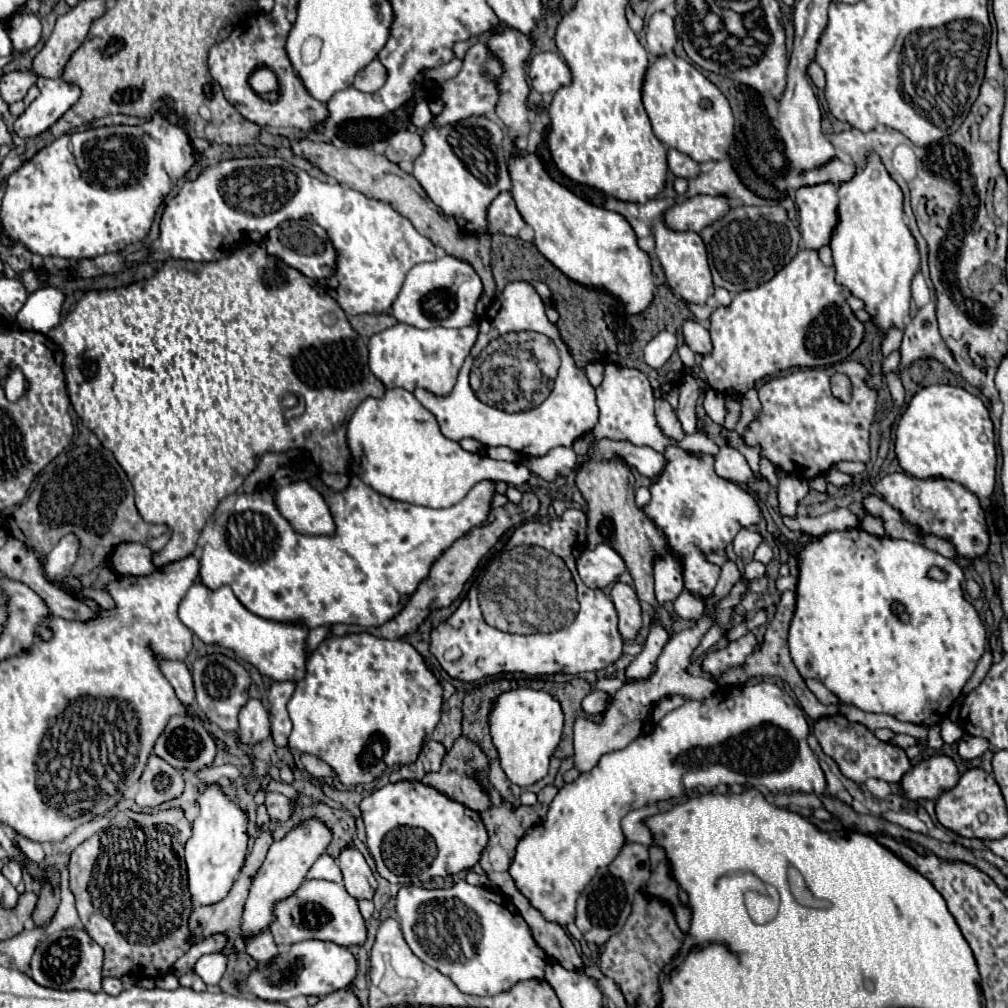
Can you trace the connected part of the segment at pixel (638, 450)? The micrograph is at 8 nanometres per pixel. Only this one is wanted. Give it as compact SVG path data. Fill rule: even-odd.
M600 440L596 442L596 448L604 458L620 456L624 462L628 462L632 468L636 468L642 476L655 479L664 468L664 456L648 446L634 446L628 442L614 442L614 440Z

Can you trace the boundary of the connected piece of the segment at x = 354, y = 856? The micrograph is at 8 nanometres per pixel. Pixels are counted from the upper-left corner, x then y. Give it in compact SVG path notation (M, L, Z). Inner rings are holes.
M344 850L338 858L338 866L344 876L344 886L352 898L356 898L356 900L374 898L376 878L360 852Z

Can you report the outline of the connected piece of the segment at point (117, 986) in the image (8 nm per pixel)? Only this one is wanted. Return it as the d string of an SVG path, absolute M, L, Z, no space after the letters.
M104 978L102 980L102 990L106 992L106 994L112 994L112 996L116 996L116 994L120 994L122 992L122 982L118 980L118 978Z

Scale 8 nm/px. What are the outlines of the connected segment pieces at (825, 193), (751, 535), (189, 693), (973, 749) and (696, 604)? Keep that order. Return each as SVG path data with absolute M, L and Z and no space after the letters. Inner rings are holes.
M814 184L798 188L796 206L804 246L818 250L822 244L828 244L836 226L836 184Z
M742 528L738 534L736 534L736 538L734 538L734 554L736 556L740 556L740 558L748 558L748 556L752 556L754 554L754 550L756 550L756 546L762 542L764 538L756 532L756 530L752 530L752 528Z
M162 660L160 670L174 688L176 696L184 704L196 704L194 700L194 686L192 686L192 674L186 668L182 660Z
M964 734L964 736L958 740L958 754L960 754L962 760L974 760L974 758L982 756L988 748L990 748L988 740L978 738L978 736Z
M684 590L674 600L674 614L680 620L696 622L696 620L700 620L700 612L704 612L704 602L696 600L696 596L688 596L688 592L684 592Z

